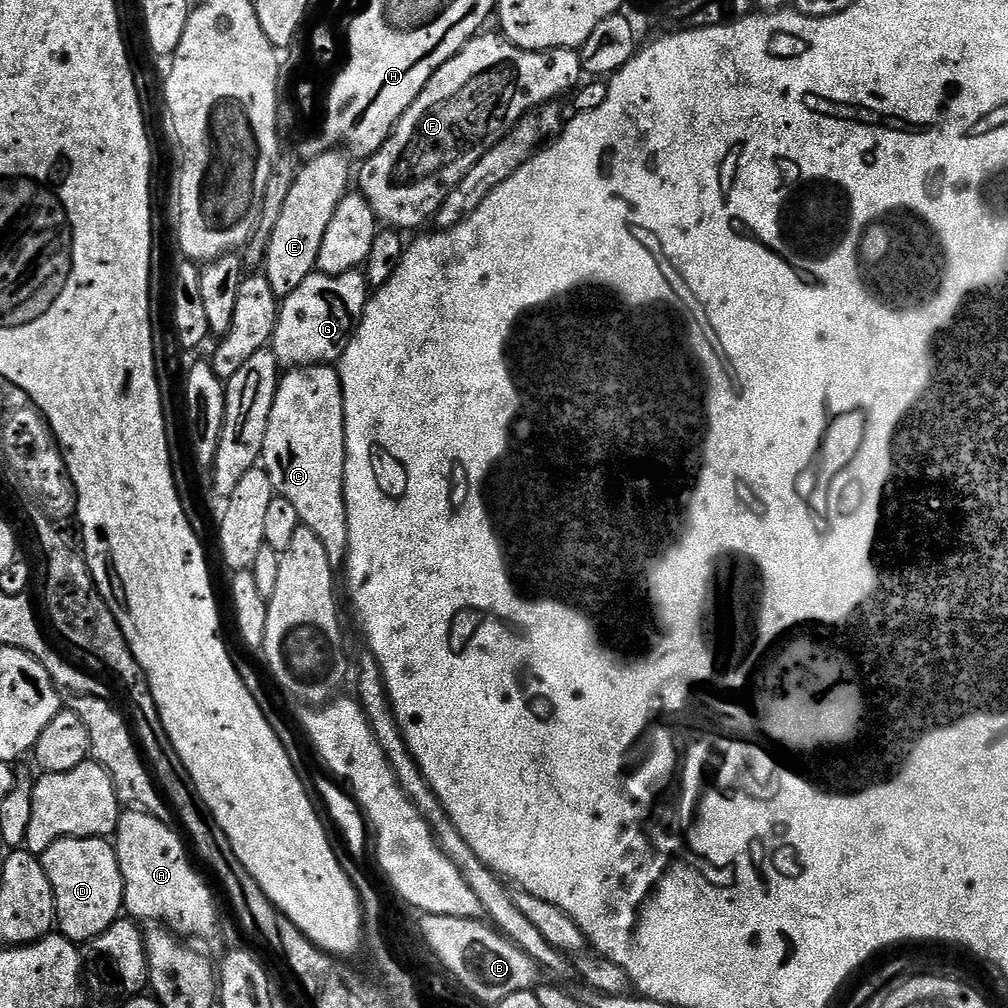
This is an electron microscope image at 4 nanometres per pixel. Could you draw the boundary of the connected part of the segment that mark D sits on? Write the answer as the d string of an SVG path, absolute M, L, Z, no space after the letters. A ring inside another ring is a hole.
M67 836L45 850L42 863L54 890L55 927L59 935L73 942L87 942L98 938L115 920L121 919L124 906L122 870L118 866L116 849L107 839Z

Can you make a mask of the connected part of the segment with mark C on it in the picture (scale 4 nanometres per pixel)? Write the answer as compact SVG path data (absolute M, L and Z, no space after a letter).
M307 364L305 368L287 369L281 375L274 406L270 410L270 422L266 426L262 466L270 474L270 482L277 496L286 498L298 509L298 518L303 527L318 534L326 550L326 558L330 558L333 566L343 565L347 561L350 546L350 526L344 497L344 391L339 371L333 365Z

